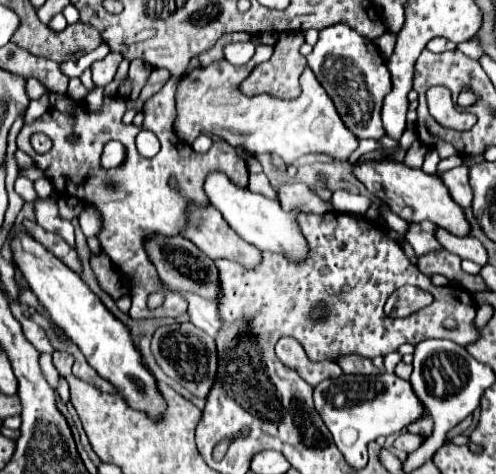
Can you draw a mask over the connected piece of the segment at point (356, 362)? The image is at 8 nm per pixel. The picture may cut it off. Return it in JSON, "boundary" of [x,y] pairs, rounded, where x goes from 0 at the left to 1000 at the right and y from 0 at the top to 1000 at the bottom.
{"boundary":[[[724,749],[688,753],[683,770],[688,770],[692,787],[700,787],[700,791],[752,791],[752,787],[764,787],[764,778],[748,766],[748,757],[732,757]]]}

